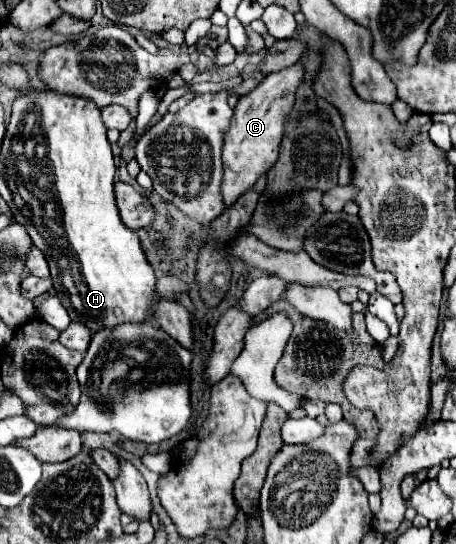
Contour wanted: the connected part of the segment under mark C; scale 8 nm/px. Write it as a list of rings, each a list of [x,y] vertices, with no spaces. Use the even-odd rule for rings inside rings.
[[[299,60],[293,66],[267,74],[253,92],[239,98],[231,128],[223,144],[225,174],[223,174],[221,190],[223,190],[225,206],[231,206],[245,190],[249,190],[257,182],[259,176],[263,176],[277,162],[287,116],[295,104],[297,88],[303,84],[303,76],[305,76],[305,62]]]

